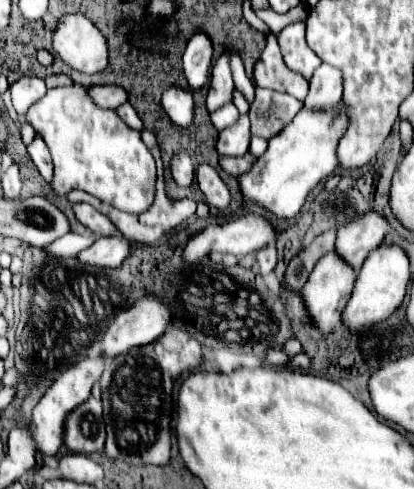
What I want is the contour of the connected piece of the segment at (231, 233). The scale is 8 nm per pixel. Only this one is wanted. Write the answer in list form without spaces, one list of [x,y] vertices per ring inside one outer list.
[[[246,213],[238,219],[232,219],[224,225],[210,225],[206,227],[202,233],[194,235],[188,245],[186,245],[186,251],[184,251],[184,261],[186,263],[196,263],[200,261],[202,257],[210,255],[212,251],[220,251],[220,253],[232,253],[232,255],[246,255],[246,253],[252,253],[252,251],[258,251],[262,249],[264,245],[276,241],[278,237],[278,229],[262,215],[258,213]]]

